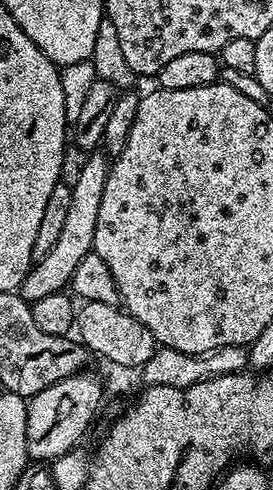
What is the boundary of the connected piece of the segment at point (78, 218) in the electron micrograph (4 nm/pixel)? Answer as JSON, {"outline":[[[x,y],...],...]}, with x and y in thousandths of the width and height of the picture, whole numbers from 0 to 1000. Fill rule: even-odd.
{"outline":[[[370,306],[322,312],[308,327],[311,337],[286,347],[282,361],[260,367],[260,422],[212,492],[201,494],[201,502],[187,502],[172,527],[132,533],[84,567],[70,602],[92,612],[117,616],[143,608],[172,608],[172,600],[242,594],[275,559],[275,543],[289,543],[289,535],[304,535],[304,527],[319,527],[319,518],[341,512],[348,453],[363,453],[363,412],[377,404],[377,380],[399,361],[407,327]]]}

